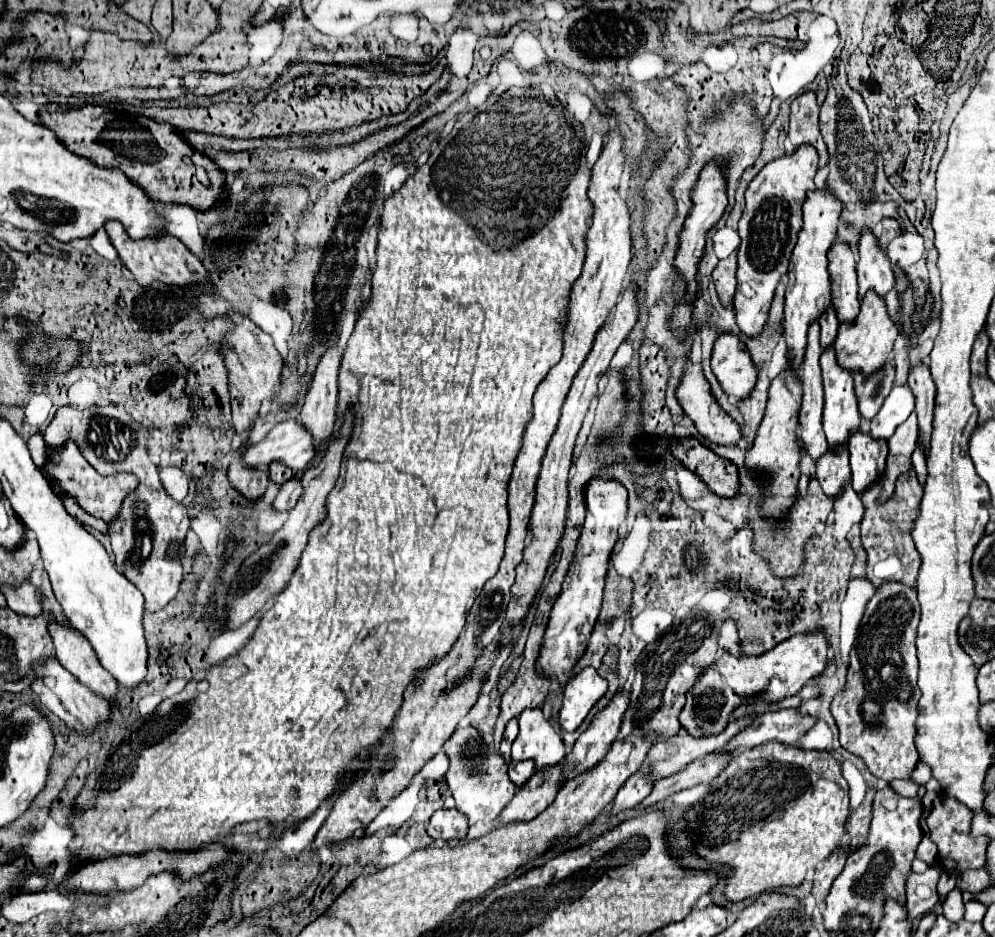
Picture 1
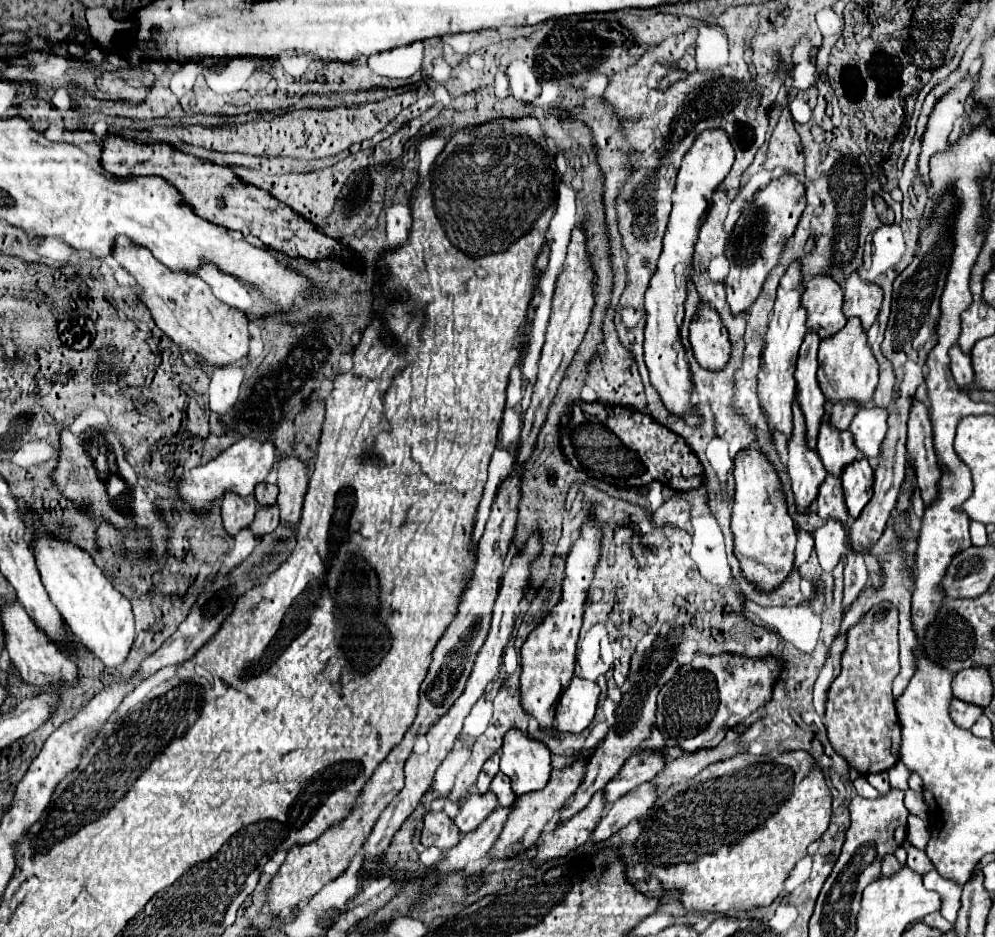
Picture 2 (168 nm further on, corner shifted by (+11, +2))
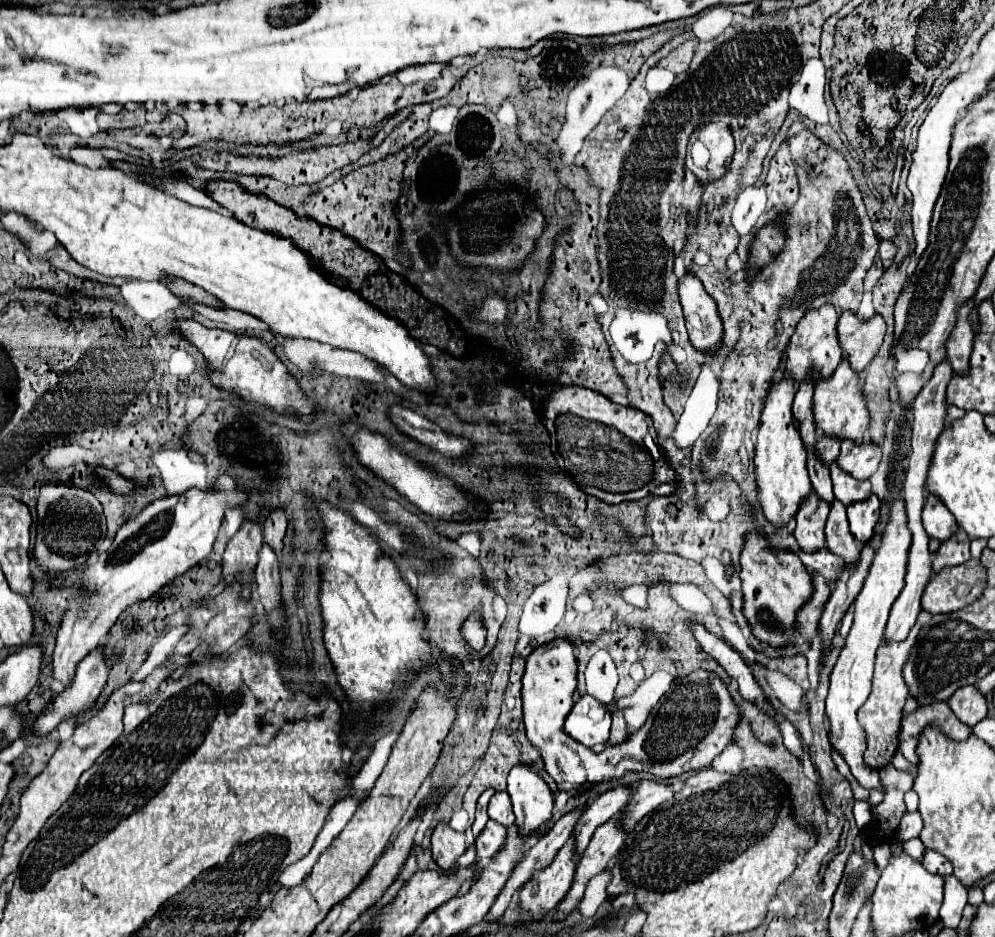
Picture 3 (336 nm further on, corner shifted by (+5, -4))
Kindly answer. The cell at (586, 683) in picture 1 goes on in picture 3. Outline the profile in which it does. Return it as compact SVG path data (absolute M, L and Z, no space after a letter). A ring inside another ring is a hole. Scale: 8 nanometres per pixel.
M583 695L565 721L565 733L585 747L603 745L609 739L611 715L603 703Z

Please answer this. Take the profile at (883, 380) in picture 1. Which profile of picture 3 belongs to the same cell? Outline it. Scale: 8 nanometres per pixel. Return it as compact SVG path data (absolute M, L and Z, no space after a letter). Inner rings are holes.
M829 437L817 439L817 443L815 443L817 459L821 459L821 463L827 463L827 467L829 467L839 455L839 445L841 445L841 441L837 441L837 439L829 439Z

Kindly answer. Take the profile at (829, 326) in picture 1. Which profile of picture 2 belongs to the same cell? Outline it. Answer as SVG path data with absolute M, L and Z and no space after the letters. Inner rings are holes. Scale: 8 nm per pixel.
M807 331L801 351L799 351L797 371L795 371L795 381L797 381L797 389L799 389L797 401L807 419L807 443L811 447L815 447L815 443L817 443L819 423L825 413L825 397L823 397L823 391L819 389L819 383L815 381L815 369L819 369L817 349L819 349L819 337L815 337L815 333Z

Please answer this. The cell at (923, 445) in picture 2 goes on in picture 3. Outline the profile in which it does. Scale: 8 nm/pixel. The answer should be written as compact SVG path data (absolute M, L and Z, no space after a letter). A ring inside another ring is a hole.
M933 495L927 497L927 503L923 507L923 527L929 537L941 543L957 531L957 523L953 515L949 515L949 509L943 507L943 503L939 503L939 499L935 499Z

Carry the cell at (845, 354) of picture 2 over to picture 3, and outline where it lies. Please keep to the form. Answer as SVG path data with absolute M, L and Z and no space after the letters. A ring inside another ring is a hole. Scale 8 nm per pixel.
M843 359L829 379L821 379L815 385L815 395L813 395L813 421L815 421L815 431L817 435L825 437L837 437L837 439L853 439L857 445L863 441L863 433L867 431L869 425L869 413L865 407L865 397L863 389L859 383L859 375L849 367L847 359Z

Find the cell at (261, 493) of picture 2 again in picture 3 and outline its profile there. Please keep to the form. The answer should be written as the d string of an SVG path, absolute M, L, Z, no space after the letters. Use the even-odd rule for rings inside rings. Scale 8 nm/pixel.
M273 511L271 519L265 521L263 533L265 533L265 543L277 553L277 557L281 557L283 551L283 537L287 531L287 519L281 511Z

